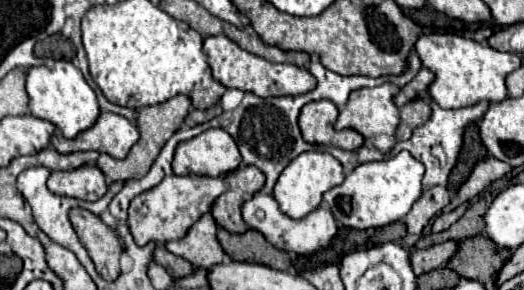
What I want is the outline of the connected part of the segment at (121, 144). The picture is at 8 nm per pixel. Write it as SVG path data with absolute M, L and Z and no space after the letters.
M100 112L94 126L80 132L74 140L64 138L56 130L50 144L62 154L76 150L96 150L110 154L114 158L126 158L136 140L138 140L138 128L130 120L114 112Z

